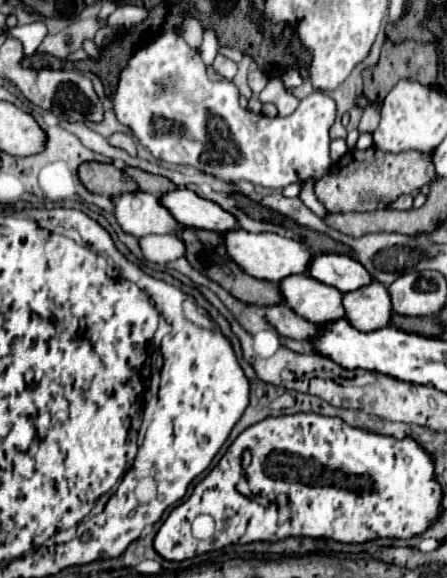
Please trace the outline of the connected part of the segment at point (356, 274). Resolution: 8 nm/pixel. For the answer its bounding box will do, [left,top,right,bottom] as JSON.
[305,253,371,293]

